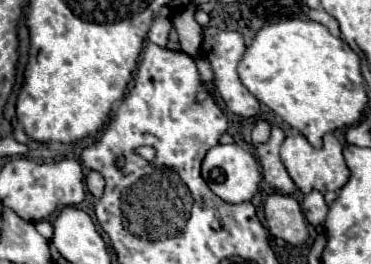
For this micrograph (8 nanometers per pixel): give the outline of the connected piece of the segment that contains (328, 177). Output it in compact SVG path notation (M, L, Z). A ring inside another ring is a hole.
M301 134L289 136L281 146L281 158L291 180L303 194L309 194L311 190L319 190L321 194L325 194L327 190L341 190L349 180L349 168L343 158L343 146L335 134L325 134L321 148L311 146Z

